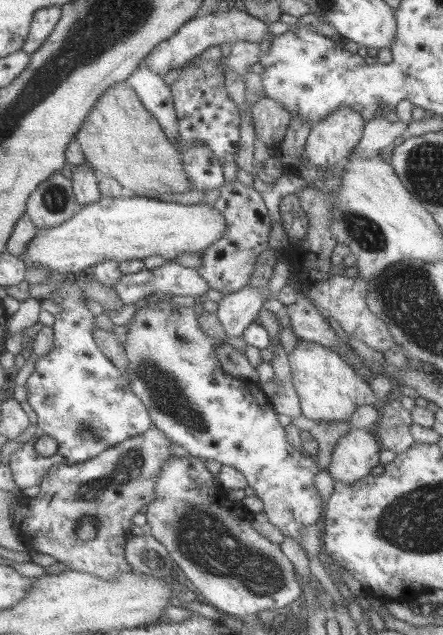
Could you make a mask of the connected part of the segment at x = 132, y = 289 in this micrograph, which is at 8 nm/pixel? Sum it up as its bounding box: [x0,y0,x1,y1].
[115,261,211,304]

